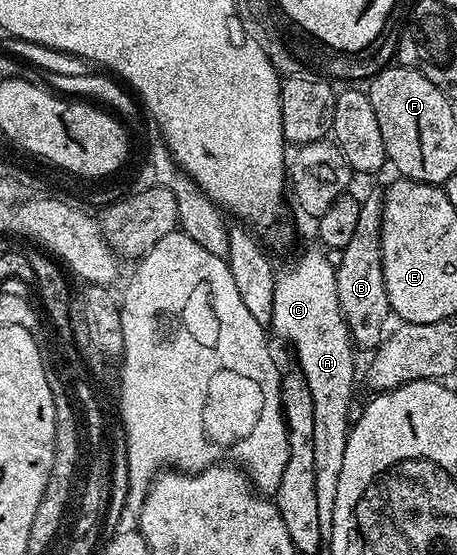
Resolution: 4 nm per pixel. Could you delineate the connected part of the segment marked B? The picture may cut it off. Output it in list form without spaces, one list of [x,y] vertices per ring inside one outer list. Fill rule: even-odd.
[[[378,190],[368,194],[360,203],[359,222],[351,242],[339,252],[335,264],[336,292],[338,303],[345,315],[346,323],[353,340],[359,348],[377,348],[386,333],[386,321],[391,311],[388,303],[387,288],[384,287],[382,257],[382,198]],[[386,325],[386,326],[385,326]]]

